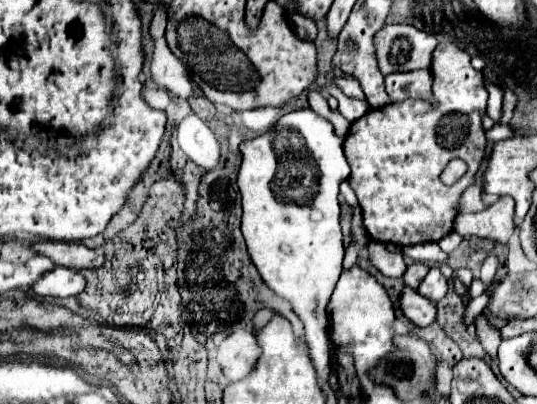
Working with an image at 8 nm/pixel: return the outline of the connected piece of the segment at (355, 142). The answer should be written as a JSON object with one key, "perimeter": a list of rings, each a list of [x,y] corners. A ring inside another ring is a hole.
{"perimeter":[[[440,43],[436,47],[436,51],[432,53],[430,71],[434,79],[432,93],[438,101],[436,109],[432,109],[428,103],[420,99],[388,103],[382,109],[370,109],[364,117],[354,121],[344,139],[344,153],[352,167],[348,183],[354,189],[358,203],[362,207],[362,219],[370,239],[380,243],[396,243],[406,247],[428,241],[440,241],[444,235],[448,235],[452,231],[452,221],[456,217],[458,197],[468,185],[472,185],[472,179],[484,157],[486,137],[480,121],[486,113],[488,99],[488,93],[484,89],[484,75],[470,65],[470,55],[458,49],[454,43]],[[452,159],[462,159],[468,165],[468,171],[452,187],[446,187],[440,181],[440,173]]]}

